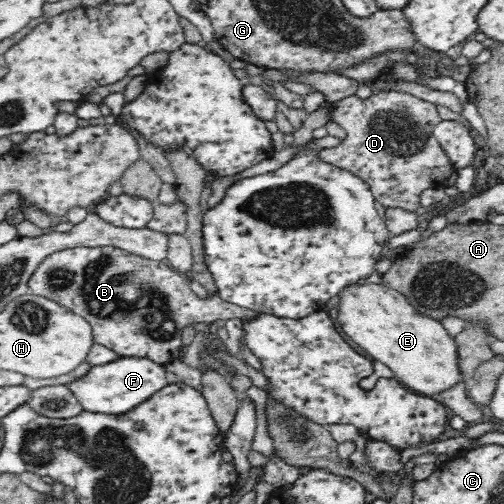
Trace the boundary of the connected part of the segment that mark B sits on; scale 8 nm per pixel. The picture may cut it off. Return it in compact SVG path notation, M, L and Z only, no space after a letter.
M75 247L50 254L33 274L29 287L34 294L54 300L82 316L94 328L95 344L100 344L121 357L144 358L162 366L179 358L178 352L182 346L181 331L184 326L199 322L212 324L214 321L226 321L233 317L248 322L260 319L263 314L260 310L226 302L220 295L210 294L207 299L200 299L190 289L189 279L180 277L180 274L165 262L150 261L136 254L104 247Z

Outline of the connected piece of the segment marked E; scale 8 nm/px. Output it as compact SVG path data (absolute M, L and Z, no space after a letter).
M382 284L350 285L340 295L338 324L344 329L343 332L370 356L389 366L403 386L416 393L431 396L449 392L464 383L457 339L450 336L450 332L444 328L440 320L422 314L422 311L416 310L403 294Z

